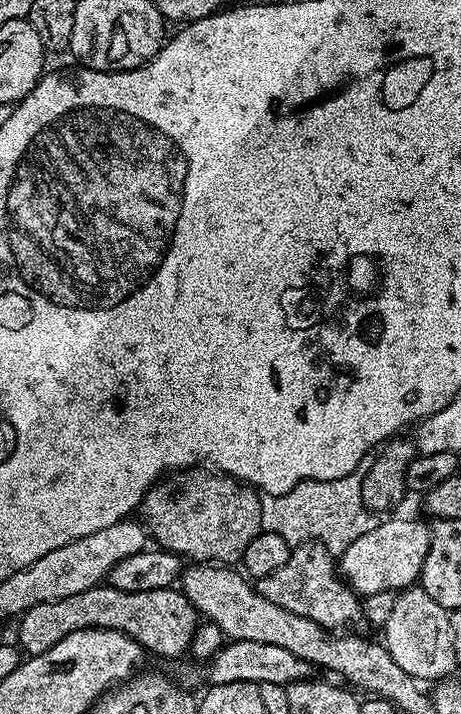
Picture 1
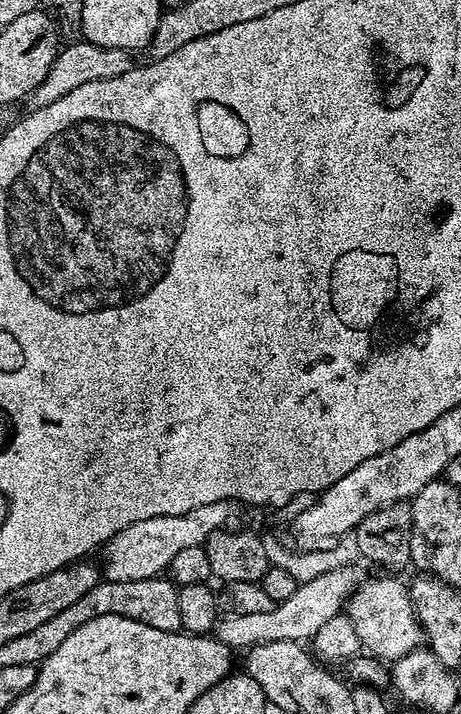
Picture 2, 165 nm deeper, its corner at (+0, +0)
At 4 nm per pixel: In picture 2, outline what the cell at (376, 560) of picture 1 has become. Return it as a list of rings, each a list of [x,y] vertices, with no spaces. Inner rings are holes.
[[[341,566],[329,572],[316,572],[305,580],[308,580],[305,584],[304,581],[297,583],[290,598],[279,601],[270,610],[266,610],[266,614],[221,615],[214,629],[215,640],[233,650],[247,650],[266,642],[311,641],[320,626],[345,611],[348,599],[358,587],[358,579],[356,580],[355,574],[347,566]]]

